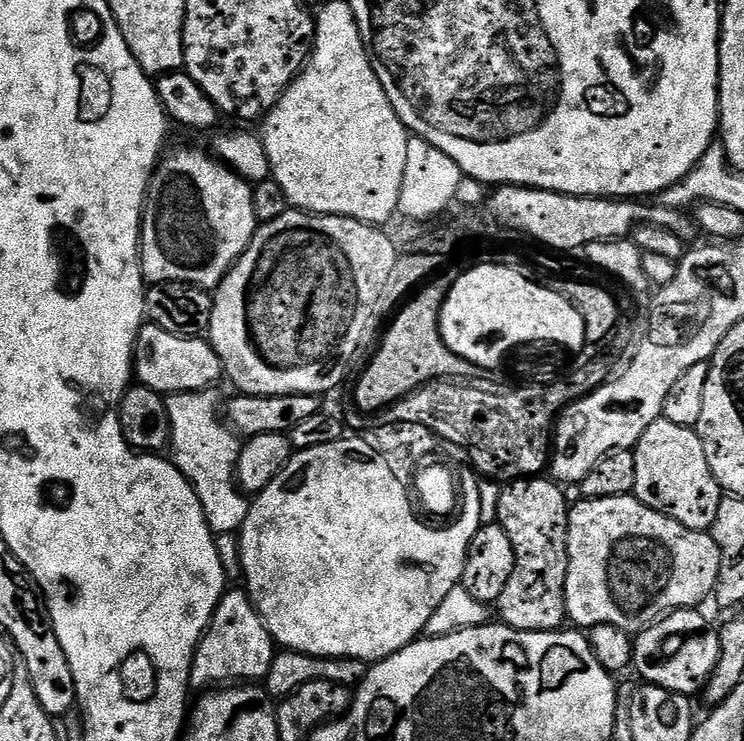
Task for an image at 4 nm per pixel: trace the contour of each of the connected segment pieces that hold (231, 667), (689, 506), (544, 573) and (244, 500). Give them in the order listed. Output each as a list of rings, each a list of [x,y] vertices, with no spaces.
[[[225,591],[208,625],[208,631],[196,647],[190,681],[193,689],[208,690],[213,686],[228,686],[233,682],[260,682],[270,670],[278,651],[277,645],[247,591],[239,591]]]
[[[663,418],[655,420],[636,443],[634,493],[637,500],[695,532],[706,532],[718,518],[722,489],[706,462],[700,436],[695,428],[674,426]]]
[[[521,478],[505,483],[500,490],[497,514],[498,522],[510,534],[510,542],[516,547],[516,565],[506,590],[498,601],[499,619],[519,632],[554,632],[563,629],[568,611],[564,601],[564,583],[568,569],[568,509],[569,497],[559,483],[548,478]]]
[[[177,391],[167,397],[172,427],[171,459],[198,494],[202,510],[206,514],[206,522],[213,534],[239,533],[240,527],[246,522],[250,507],[249,497],[240,491],[236,483],[236,463],[242,447],[241,437],[222,419],[222,400],[220,404],[215,391],[184,391]]]

